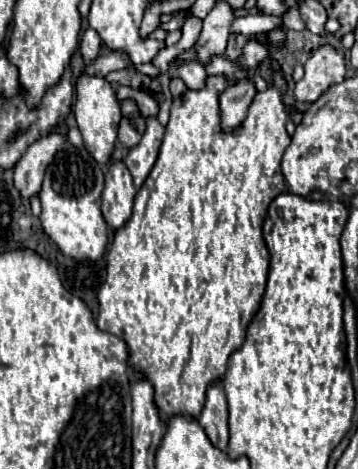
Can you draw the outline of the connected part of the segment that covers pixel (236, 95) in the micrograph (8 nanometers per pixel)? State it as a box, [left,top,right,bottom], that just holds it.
[219,81,255,131]

